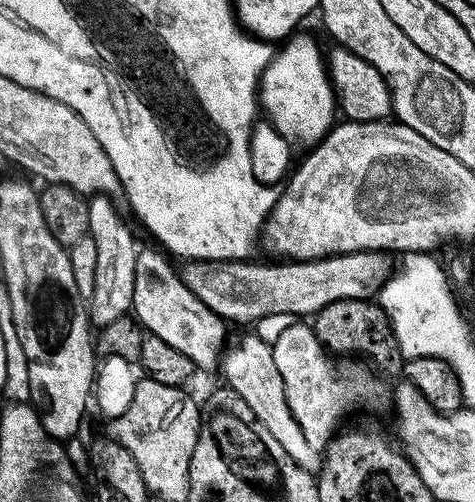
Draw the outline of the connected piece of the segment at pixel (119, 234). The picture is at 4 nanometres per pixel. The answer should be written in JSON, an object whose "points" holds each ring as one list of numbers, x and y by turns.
{"points":[[105,198,90,201,90,231,88,236,96,243,96,283,88,299,88,316,91,326,101,327,131,312,136,287,136,259,139,246,125,223,118,218]]}

